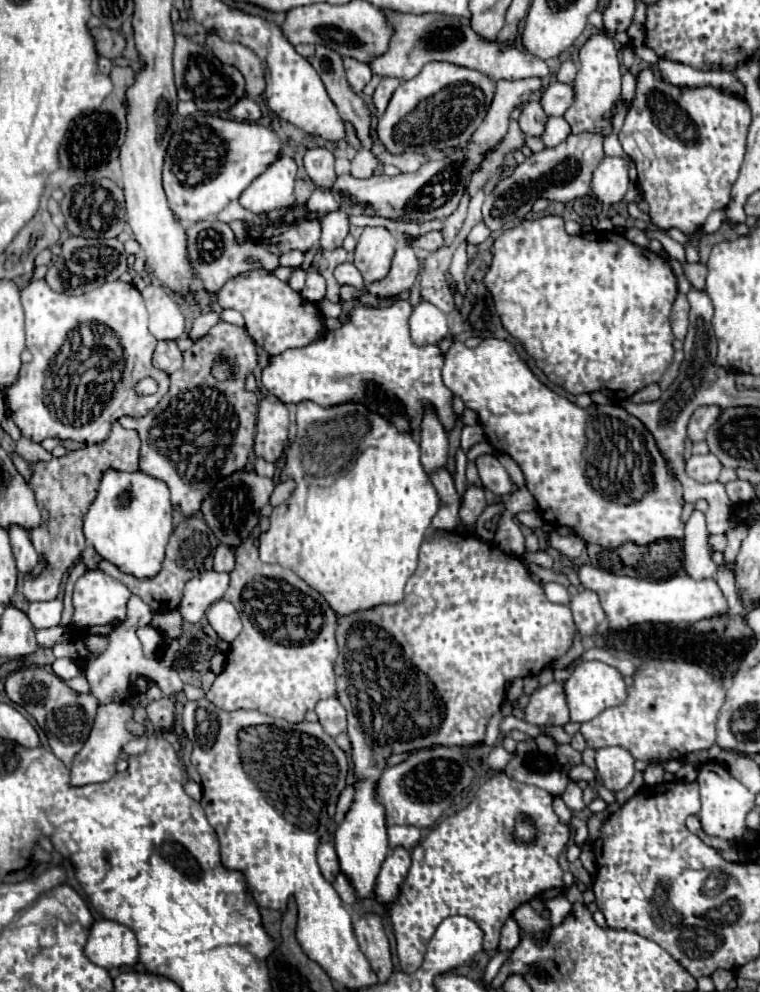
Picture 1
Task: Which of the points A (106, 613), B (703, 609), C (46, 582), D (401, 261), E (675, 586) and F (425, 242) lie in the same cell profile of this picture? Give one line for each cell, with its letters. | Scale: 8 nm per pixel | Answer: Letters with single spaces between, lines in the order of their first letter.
A
B E
C
D
F

